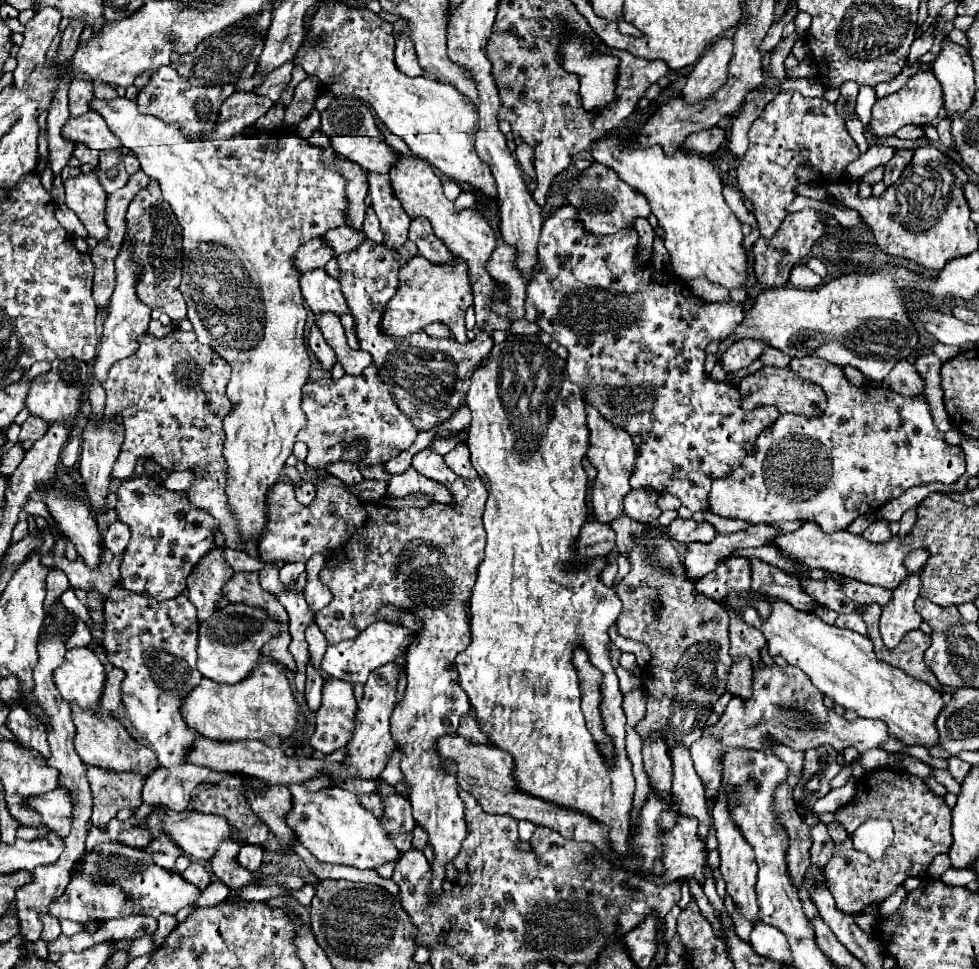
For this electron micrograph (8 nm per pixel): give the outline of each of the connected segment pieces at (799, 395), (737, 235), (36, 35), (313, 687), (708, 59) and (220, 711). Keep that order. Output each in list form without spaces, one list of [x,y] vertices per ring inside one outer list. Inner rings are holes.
[[[764,366],[754,374],[748,374],[740,380],[738,386],[742,394],[742,408],[752,410],[756,406],[764,404],[774,404],[778,406],[780,412],[792,412],[792,414],[806,414],[806,416],[816,416],[822,414],[822,408],[826,408],[826,394],[820,386],[800,380],[790,368],[776,368],[776,366]]]
[[[626,138],[596,142],[592,156],[648,198],[652,214],[664,230],[664,242],[672,268],[682,280],[704,276],[708,282],[728,290],[746,288],[750,256],[742,244],[742,224],[726,204],[722,196],[722,178],[708,158],[694,156],[684,150],[674,156],[666,156],[660,146],[626,150]]]
[[[40,8],[34,18],[26,24],[24,44],[18,50],[18,66],[14,70],[14,82],[24,82],[28,74],[46,58],[46,52],[58,32],[62,12],[58,8]]]
[[[308,664],[306,668],[306,702],[312,710],[318,710],[320,706],[320,690],[322,690],[322,676],[316,672],[316,668],[312,664]]]
[[[720,38],[704,52],[704,56],[692,68],[686,88],[682,90],[686,102],[698,102],[710,98],[726,82],[728,64],[734,52],[732,48],[734,38]]]
[[[260,662],[256,666],[256,670],[238,684],[214,684],[212,680],[202,678],[202,682],[186,696],[184,706],[182,706],[182,714],[184,714],[184,720],[188,722],[188,726],[196,728],[202,736],[206,736],[210,740],[252,738],[252,740],[260,740],[272,748],[282,748],[286,744],[286,740],[294,734],[294,730],[298,726],[298,712],[300,712],[300,704],[292,694],[290,682],[288,682],[286,674],[280,670],[280,666],[274,662]]]

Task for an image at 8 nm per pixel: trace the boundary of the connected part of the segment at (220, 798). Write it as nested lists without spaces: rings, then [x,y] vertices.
[[[228,774],[220,782],[200,788],[198,796],[192,800],[192,806],[198,812],[228,818],[228,822],[234,826],[234,836],[244,842],[254,844],[268,838],[270,830],[252,812],[242,794],[242,780],[236,774]]]

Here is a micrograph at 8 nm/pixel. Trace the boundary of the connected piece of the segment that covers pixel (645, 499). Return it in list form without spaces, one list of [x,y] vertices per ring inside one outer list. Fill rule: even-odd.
[[[638,488],[632,490],[626,500],[624,500],[624,512],[638,522],[644,524],[654,524],[660,516],[660,508],[656,504],[658,500],[658,492],[654,492],[652,488]]]

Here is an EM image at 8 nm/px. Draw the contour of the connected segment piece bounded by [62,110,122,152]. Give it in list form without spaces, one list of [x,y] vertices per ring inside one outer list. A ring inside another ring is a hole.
[[[94,110],[78,118],[70,118],[66,126],[62,128],[62,134],[72,142],[82,142],[88,148],[94,148],[100,152],[102,150],[122,150],[122,142],[118,140],[118,136],[114,136],[110,128],[106,128],[106,122]]]

